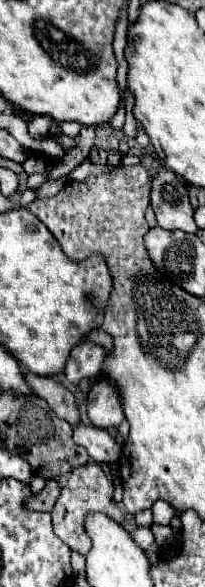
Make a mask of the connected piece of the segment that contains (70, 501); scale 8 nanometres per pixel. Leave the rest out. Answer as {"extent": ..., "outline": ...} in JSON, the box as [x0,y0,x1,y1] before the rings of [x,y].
{"extent":[52,462,124,556],"outline":[[[96,462],[84,464],[82,468],[76,468],[68,480],[68,484],[62,488],[62,496],[58,498],[58,504],[54,506],[52,522],[54,522],[54,532],[58,538],[62,538],[72,550],[78,550],[82,556],[86,556],[90,548],[90,538],[84,532],[84,518],[88,512],[108,512],[116,522],[122,522],[124,512],[112,502],[112,482],[104,474],[102,466]]]}

